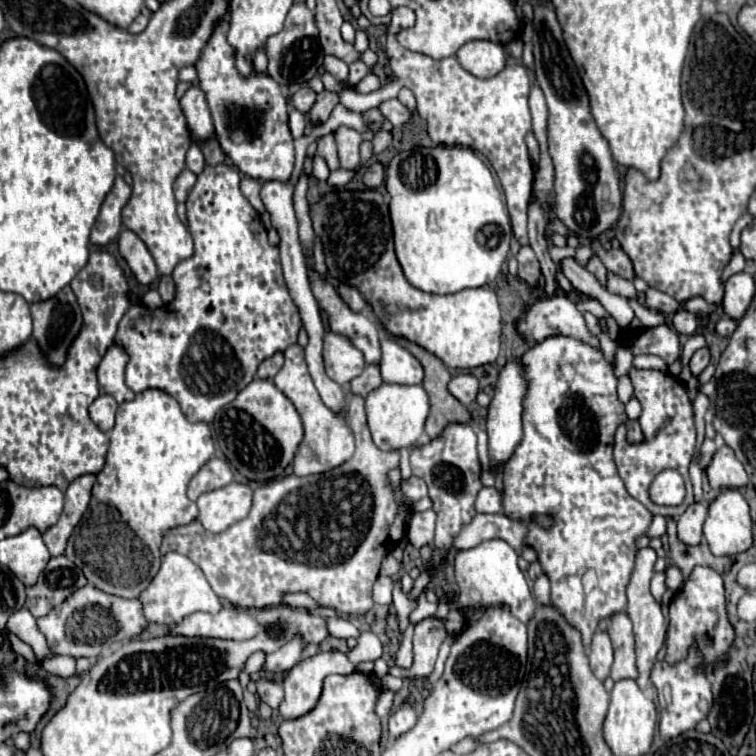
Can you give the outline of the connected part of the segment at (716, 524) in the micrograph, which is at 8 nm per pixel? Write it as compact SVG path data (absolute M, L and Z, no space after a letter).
M723 490L709 504L703 536L715 556L739 554L751 546L749 506L737 490Z

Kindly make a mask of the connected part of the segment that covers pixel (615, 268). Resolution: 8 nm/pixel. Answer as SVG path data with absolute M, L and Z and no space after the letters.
M593 242L591 250L597 252L597 256L603 260L603 264L607 266L609 272L613 272L625 280L635 280L633 262L629 260L629 256L621 248L619 250L603 250L599 242Z

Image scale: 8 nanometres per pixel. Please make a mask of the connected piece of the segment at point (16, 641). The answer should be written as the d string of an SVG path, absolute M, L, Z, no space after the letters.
M6 633L8 637L13 651L17 654L25 658L27 661L32 663L38 663L39 661L35 658L35 655L31 649L31 647L21 641L18 637L13 637L11 633Z

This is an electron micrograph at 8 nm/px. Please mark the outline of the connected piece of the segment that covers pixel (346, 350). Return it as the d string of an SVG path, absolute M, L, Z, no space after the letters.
M333 332L323 338L323 360L327 376L341 386L347 386L365 368L363 354L345 336Z

